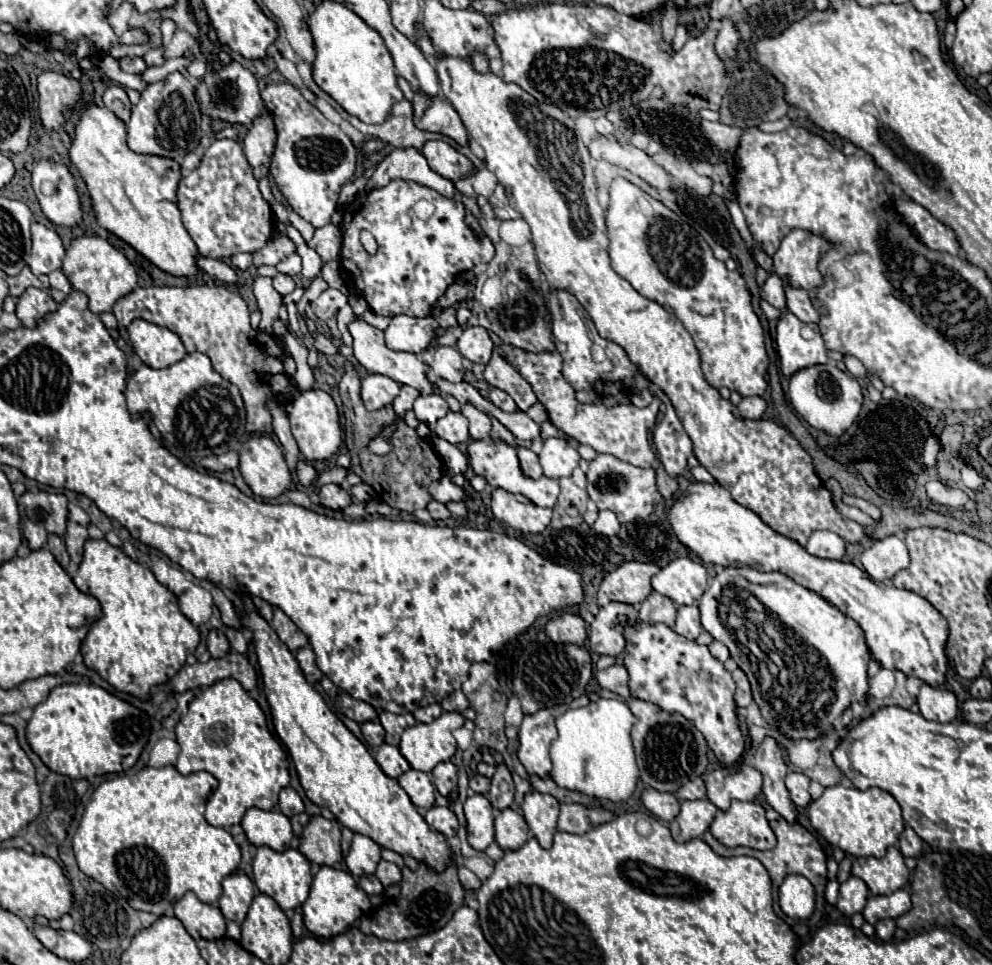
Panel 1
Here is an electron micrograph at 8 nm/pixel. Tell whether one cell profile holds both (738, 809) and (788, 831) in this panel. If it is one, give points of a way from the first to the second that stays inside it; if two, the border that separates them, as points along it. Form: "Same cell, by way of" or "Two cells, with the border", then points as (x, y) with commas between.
Two cells, with the border (709, 831), (726, 848), (745, 846), (754, 850), (773, 850), (776, 847), (777, 838), (769, 822)

